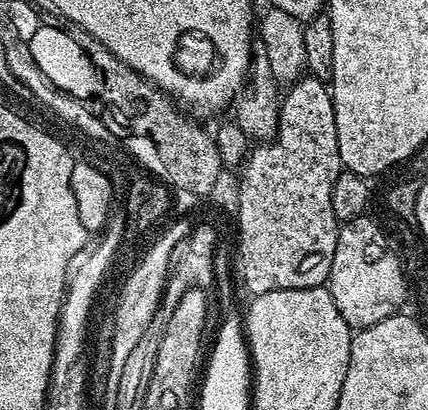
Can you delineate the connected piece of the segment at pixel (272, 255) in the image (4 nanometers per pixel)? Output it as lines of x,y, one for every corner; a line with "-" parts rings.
312,75
302,76
300,81
288,86
280,98
278,131
273,140
258,144
245,158
243,168
240,170
241,186
237,189
237,229
235,228
235,265
239,270
239,281
242,286
250,289
250,294
256,295
267,291
280,289
310,289
316,285
324,286
329,280
331,259
335,255
337,230
339,222
335,211
331,207
331,191
335,187
335,179
343,171
341,156
339,155
339,139
335,135
335,107
330,86

